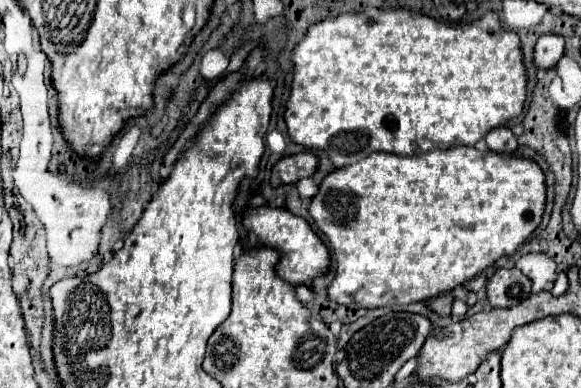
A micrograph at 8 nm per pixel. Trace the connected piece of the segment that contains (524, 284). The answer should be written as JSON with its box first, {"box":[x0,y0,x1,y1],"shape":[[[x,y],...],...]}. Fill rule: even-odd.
{"box":[487,267,531,307],"shape":[[[517,267],[497,269],[487,283],[487,301],[491,307],[515,307],[531,293],[531,281]]]}

